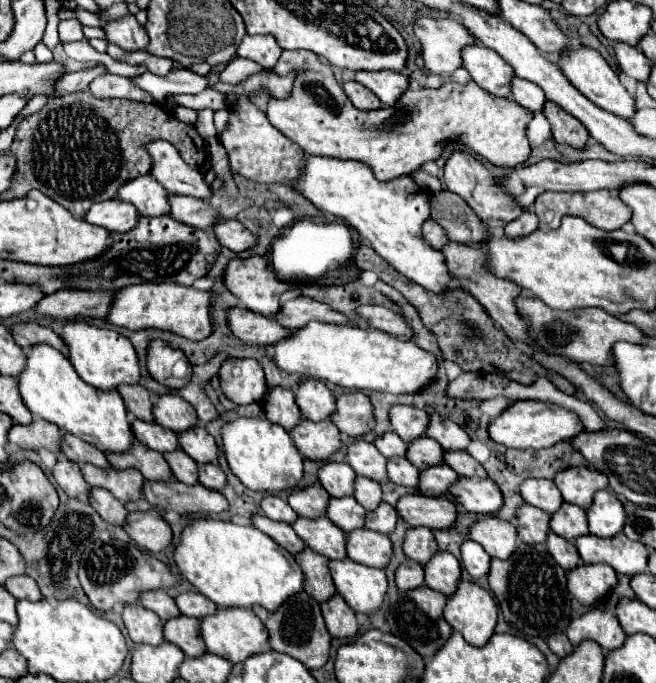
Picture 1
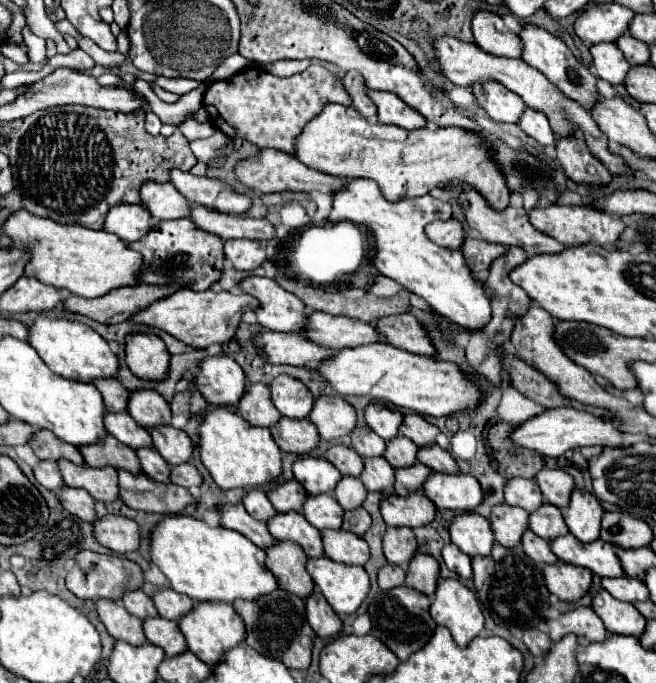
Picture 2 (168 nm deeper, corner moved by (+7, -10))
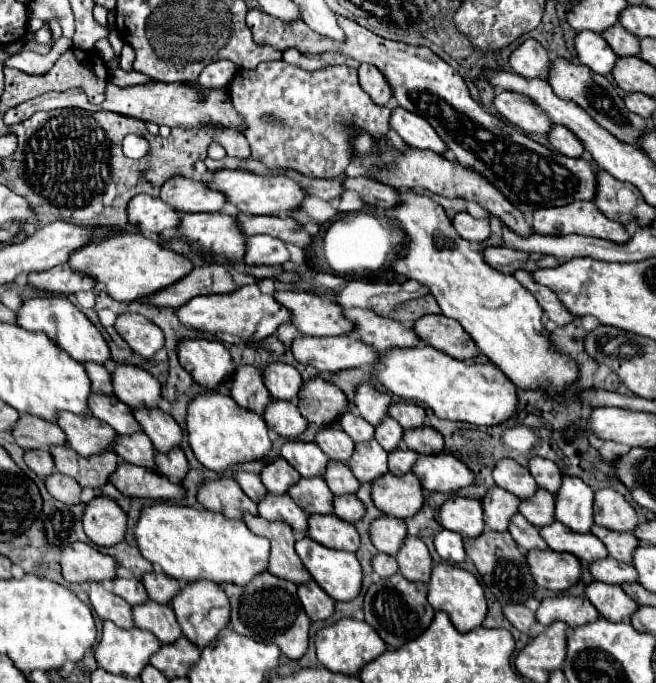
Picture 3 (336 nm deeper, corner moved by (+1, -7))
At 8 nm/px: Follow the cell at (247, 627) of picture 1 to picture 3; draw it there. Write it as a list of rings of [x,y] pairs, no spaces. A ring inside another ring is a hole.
[[[207,581],[183,585],[183,591],[173,597],[171,607],[177,615],[177,621],[183,629],[183,635],[199,649],[207,647],[207,643],[211,643],[215,639],[215,635],[219,635],[219,631],[229,625],[229,617],[231,617],[231,605],[229,605],[225,591],[219,585],[207,583]]]

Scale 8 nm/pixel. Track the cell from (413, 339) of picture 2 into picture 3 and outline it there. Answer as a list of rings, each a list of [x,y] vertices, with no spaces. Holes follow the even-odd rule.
[[[423,315],[415,321],[413,331],[419,335],[421,343],[431,345],[455,359],[473,359],[479,353],[463,327],[445,315]]]

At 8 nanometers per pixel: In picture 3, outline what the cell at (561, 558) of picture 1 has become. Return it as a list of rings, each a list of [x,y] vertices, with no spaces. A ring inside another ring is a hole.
[[[519,513],[511,519],[509,533],[511,533],[513,539],[517,541],[517,545],[523,547],[525,551],[533,551],[533,549],[549,549],[549,547],[543,543],[543,539],[541,539],[537,527],[533,527],[533,525],[531,525],[527,519],[523,519],[523,515],[519,515]]]

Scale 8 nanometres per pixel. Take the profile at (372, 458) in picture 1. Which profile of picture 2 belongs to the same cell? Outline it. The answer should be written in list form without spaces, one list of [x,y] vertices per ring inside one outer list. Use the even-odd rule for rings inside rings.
[[[337,444],[325,452],[325,458],[343,474],[343,476],[359,476],[363,470],[363,458],[349,446]]]

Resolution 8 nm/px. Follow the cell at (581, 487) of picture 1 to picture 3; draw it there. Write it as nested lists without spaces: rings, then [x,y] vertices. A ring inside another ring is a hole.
[[[533,457],[529,461],[529,471],[535,477],[539,487],[547,489],[553,495],[559,491],[559,483],[563,481],[563,473],[559,471],[559,467],[553,461],[543,459],[543,457]]]

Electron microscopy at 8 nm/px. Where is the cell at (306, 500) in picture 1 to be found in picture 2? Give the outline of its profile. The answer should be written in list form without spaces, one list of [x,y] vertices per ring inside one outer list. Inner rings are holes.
[[[287,480],[267,492],[267,498],[277,512],[289,512],[289,510],[299,512],[305,496],[307,496],[305,488],[297,480]]]

